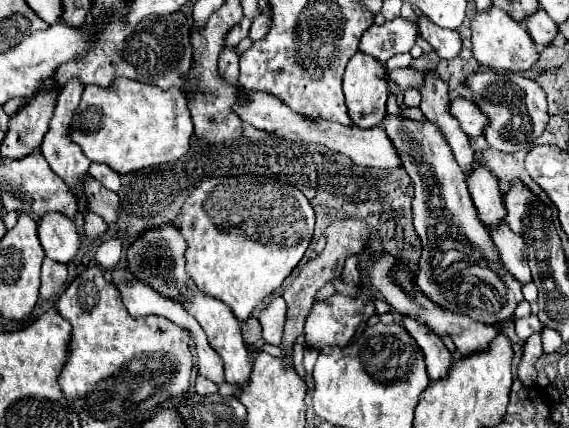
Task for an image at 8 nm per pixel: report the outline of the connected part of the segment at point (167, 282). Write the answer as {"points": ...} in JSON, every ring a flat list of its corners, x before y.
{"points":[[162,223,162,225,146,229,128,247,128,251,124,255,126,257,126,269,138,281,150,285,154,291,158,291,166,299,182,303,184,309,202,325,202,329,208,337,208,343,222,357,226,381,234,383,238,387,244,387,244,383,248,381,248,375,252,371,252,363,248,359,248,349,246,349,246,343,244,343,242,333,240,333,240,321,236,319,236,315,232,313,232,309,226,303,220,303,218,299,204,295,196,287,196,283,190,279,190,275,186,271,186,259,184,259,186,249,188,249,188,245,180,233,180,227,176,223]]}

